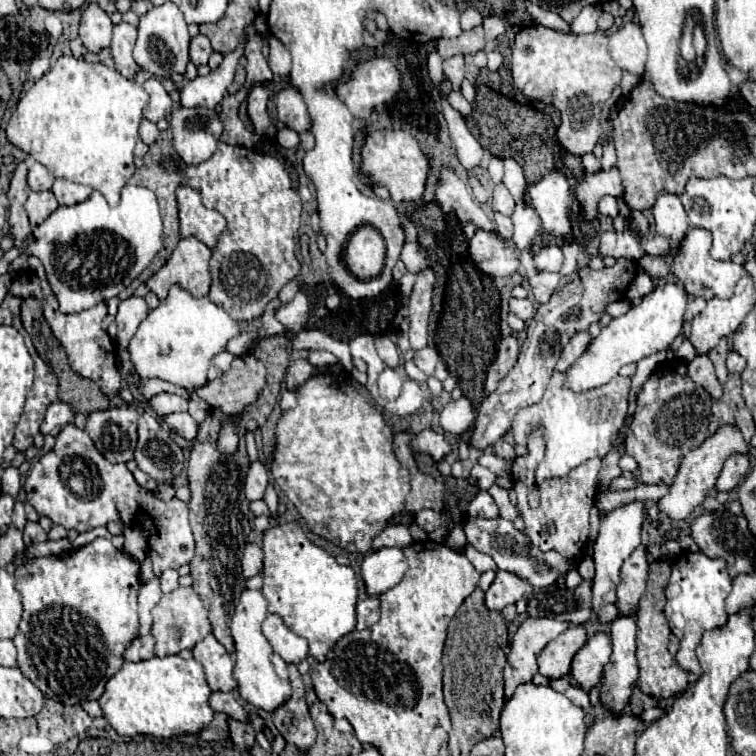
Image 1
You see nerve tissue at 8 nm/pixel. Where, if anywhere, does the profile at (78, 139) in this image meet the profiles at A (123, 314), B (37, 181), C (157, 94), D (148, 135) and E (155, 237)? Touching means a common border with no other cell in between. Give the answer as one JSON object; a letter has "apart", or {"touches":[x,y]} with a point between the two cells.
{"A":"apart","B":{"touches":[45,166]},"C":{"touches":[147,101]},"D":{"touches":[138,128]},"E":{"touches":[106,200]}}

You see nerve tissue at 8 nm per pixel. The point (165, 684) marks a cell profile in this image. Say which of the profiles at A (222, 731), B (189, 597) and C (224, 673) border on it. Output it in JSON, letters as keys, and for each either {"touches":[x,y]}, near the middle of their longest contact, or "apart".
{"A":{"touches":[208,724]},"B":{"touches":[166,656]},"C":{"touches":[203,672]}}

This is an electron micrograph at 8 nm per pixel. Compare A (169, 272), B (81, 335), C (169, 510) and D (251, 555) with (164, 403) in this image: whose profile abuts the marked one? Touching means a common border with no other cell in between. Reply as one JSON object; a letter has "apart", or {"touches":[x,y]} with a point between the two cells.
{"A":"apart","B":"apart","C":"apart","D":"apart"}

